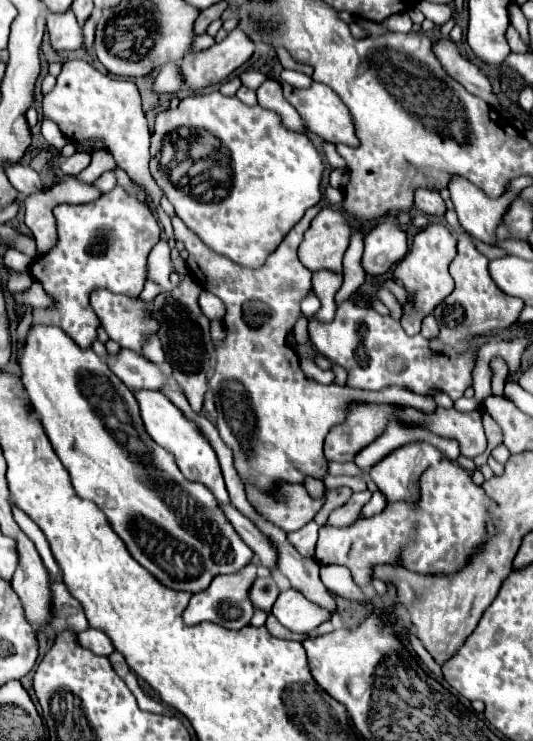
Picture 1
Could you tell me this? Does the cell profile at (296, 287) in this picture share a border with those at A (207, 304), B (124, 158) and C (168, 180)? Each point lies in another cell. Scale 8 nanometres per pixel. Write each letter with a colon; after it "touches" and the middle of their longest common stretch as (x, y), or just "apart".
A: touches (219, 299)
B: touches (173, 229)
C: touches (226, 255)

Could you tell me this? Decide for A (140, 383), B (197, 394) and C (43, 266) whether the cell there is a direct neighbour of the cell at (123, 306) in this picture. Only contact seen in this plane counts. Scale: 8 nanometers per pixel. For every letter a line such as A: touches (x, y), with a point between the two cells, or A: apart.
A: touches (130, 349)
B: touches (155, 319)
C: touches (109, 291)

